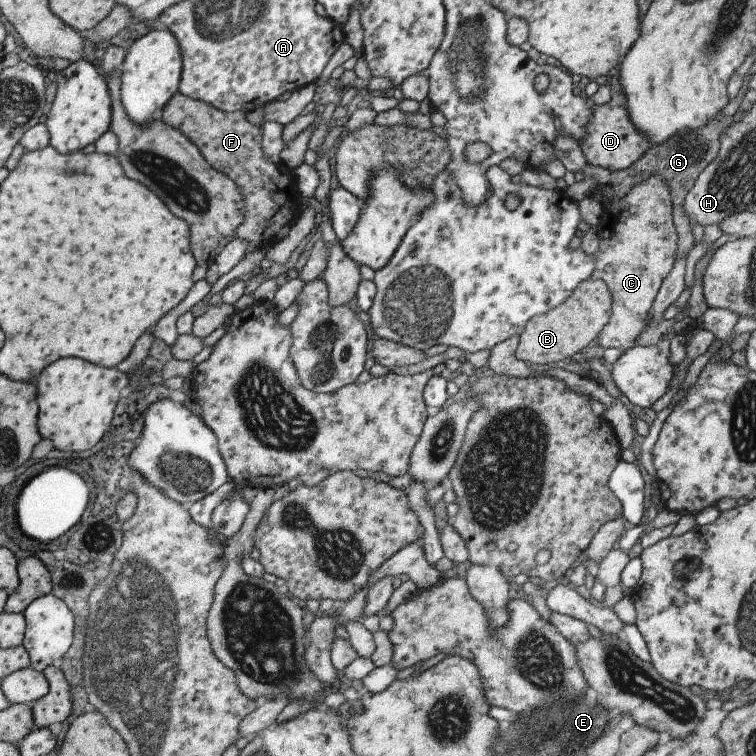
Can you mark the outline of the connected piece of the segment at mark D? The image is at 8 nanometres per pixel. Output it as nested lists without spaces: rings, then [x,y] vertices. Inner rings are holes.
[[[622,88],[612,89],[607,103],[595,104],[591,112],[591,123],[587,124],[586,138],[580,143],[588,164],[610,170],[622,170],[634,164],[653,144],[648,135],[637,131],[629,117],[627,98]]]

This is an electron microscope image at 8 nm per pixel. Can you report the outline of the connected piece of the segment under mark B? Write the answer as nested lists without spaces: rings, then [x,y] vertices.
[[[594,278],[583,280],[562,304],[528,320],[519,334],[516,358],[523,363],[552,364],[552,361],[572,357],[598,337],[608,324],[611,302],[611,292],[603,280]]]

